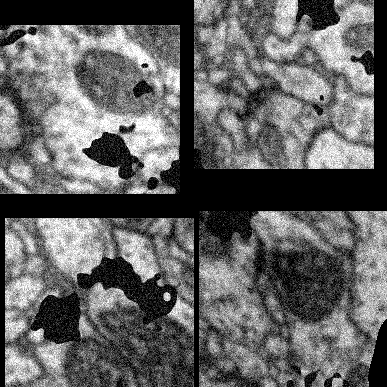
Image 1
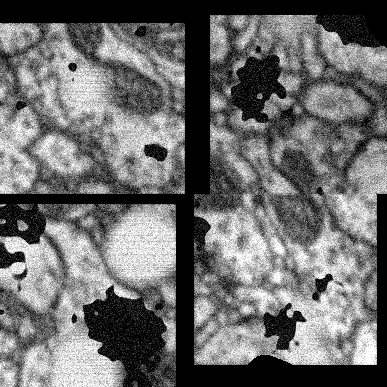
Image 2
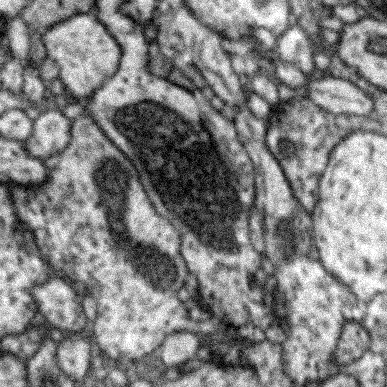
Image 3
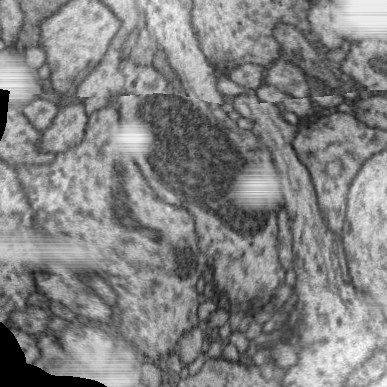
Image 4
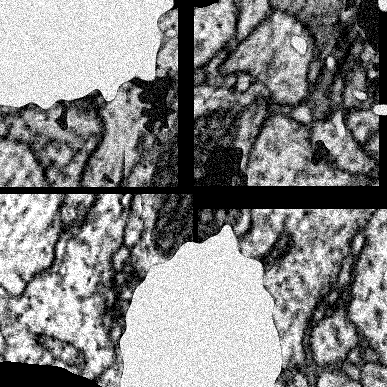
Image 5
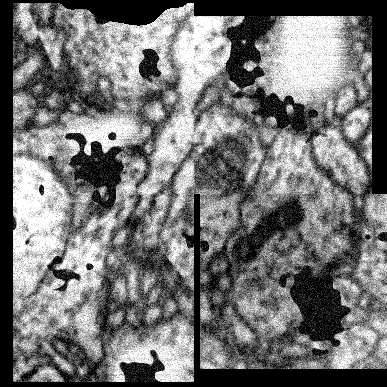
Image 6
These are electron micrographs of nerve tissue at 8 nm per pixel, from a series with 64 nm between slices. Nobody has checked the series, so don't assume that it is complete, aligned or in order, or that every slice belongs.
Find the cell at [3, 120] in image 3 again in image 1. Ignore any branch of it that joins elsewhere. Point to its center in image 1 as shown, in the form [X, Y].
[10, 326]

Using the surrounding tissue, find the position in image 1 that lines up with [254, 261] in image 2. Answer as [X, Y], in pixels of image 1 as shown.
[248, 316]

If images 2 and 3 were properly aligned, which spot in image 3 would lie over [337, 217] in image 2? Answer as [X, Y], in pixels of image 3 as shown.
[322, 252]

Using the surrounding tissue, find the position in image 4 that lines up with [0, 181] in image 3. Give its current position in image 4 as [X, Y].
[12, 169]

